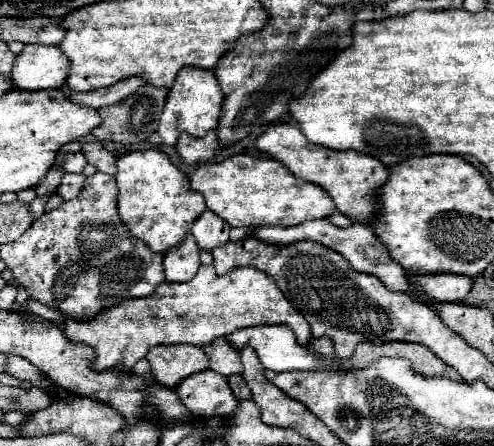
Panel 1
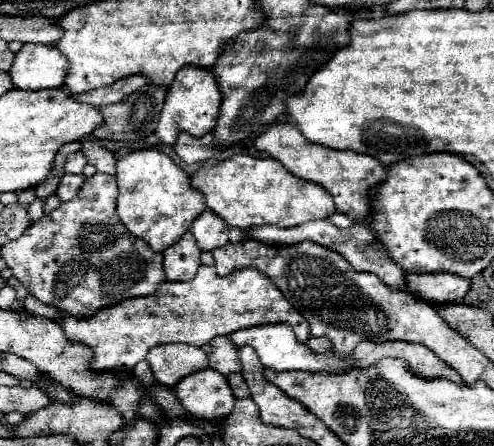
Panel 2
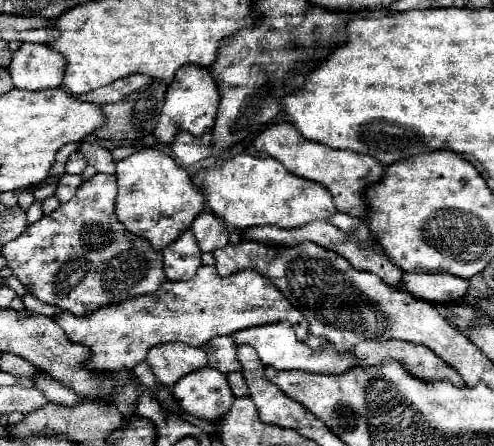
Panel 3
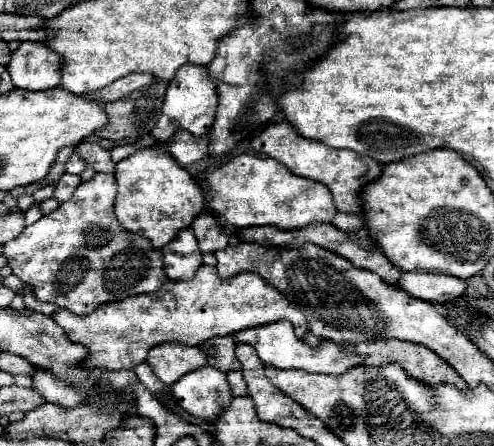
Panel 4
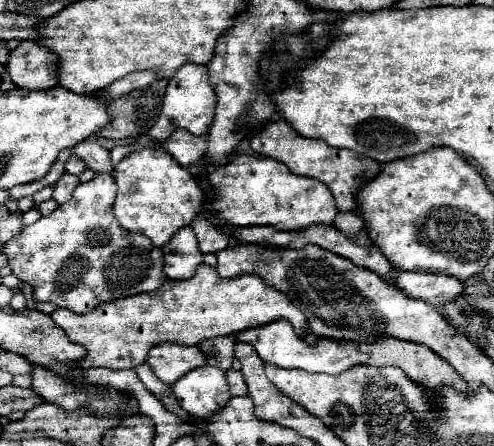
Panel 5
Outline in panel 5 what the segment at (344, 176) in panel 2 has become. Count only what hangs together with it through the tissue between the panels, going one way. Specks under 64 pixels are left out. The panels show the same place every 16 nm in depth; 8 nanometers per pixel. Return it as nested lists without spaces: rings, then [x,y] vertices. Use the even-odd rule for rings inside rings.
[[[270,120],[258,134],[254,134],[250,144],[254,152],[284,162],[292,172],[324,182],[332,190],[338,208],[344,212],[346,210],[356,212],[356,200],[354,200],[356,186],[376,176],[376,172],[380,170],[380,164],[372,158],[360,156],[356,152],[348,152],[344,148],[332,148],[324,144],[324,140],[308,140],[304,136],[298,136],[284,120]]]

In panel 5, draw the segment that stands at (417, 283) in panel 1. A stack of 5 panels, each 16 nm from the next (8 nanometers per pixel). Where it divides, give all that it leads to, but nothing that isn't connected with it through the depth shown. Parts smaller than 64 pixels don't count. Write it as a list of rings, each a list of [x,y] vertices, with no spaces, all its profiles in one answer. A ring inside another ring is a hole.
[[[396,270],[396,280],[392,280],[406,296],[416,300],[424,300],[434,308],[442,306],[446,300],[462,294],[462,280],[444,276],[444,274],[426,274],[426,272],[408,272]]]

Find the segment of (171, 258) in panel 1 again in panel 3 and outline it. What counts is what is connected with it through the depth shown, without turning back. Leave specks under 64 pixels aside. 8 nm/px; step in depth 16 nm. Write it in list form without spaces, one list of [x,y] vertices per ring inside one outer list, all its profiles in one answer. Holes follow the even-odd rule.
[[[184,230],[172,244],[164,250],[164,272],[168,280],[190,280],[194,278],[198,266],[202,264],[202,252],[192,236],[192,230]]]

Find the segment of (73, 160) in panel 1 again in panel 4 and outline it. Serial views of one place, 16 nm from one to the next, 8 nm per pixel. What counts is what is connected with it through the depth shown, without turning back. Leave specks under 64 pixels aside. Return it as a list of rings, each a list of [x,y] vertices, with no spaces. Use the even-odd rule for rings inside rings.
[[[72,154],[72,156],[68,158],[68,162],[66,162],[66,172],[68,172],[68,174],[82,174],[84,168],[86,168],[84,160],[80,160],[80,156],[76,156],[76,154]]]

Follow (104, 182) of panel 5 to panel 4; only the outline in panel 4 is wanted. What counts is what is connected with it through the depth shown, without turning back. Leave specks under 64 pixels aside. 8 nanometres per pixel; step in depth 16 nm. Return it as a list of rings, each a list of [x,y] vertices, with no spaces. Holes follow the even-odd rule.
[[[96,174],[92,180],[80,184],[74,196],[60,204],[50,216],[42,216],[38,222],[26,226],[20,236],[4,244],[2,254],[8,258],[12,272],[32,286],[32,294],[40,302],[52,302],[58,308],[66,308],[74,314],[88,314],[100,304],[122,300],[136,294],[148,294],[158,290],[168,278],[164,276],[162,250],[154,248],[148,238],[128,232],[114,216],[116,180],[112,174]]]

